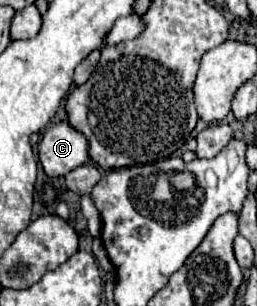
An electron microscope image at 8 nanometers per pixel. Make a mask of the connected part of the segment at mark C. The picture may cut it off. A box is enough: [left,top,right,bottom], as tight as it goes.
[39,121,87,177]

